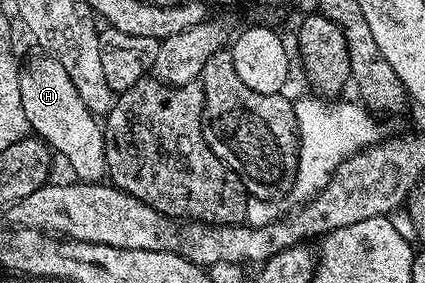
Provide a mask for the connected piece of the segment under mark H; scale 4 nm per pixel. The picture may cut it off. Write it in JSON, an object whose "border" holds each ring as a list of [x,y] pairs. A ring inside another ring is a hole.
{"border":[[[45,52],[36,53],[19,68],[20,101],[30,128],[53,152],[59,152],[68,161],[77,180],[99,182],[107,172],[105,130],[84,105],[64,65]]]}

